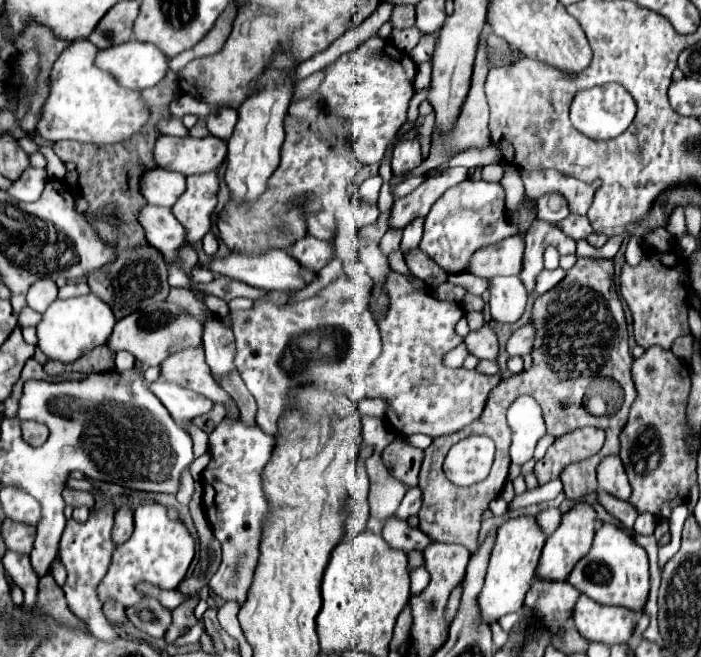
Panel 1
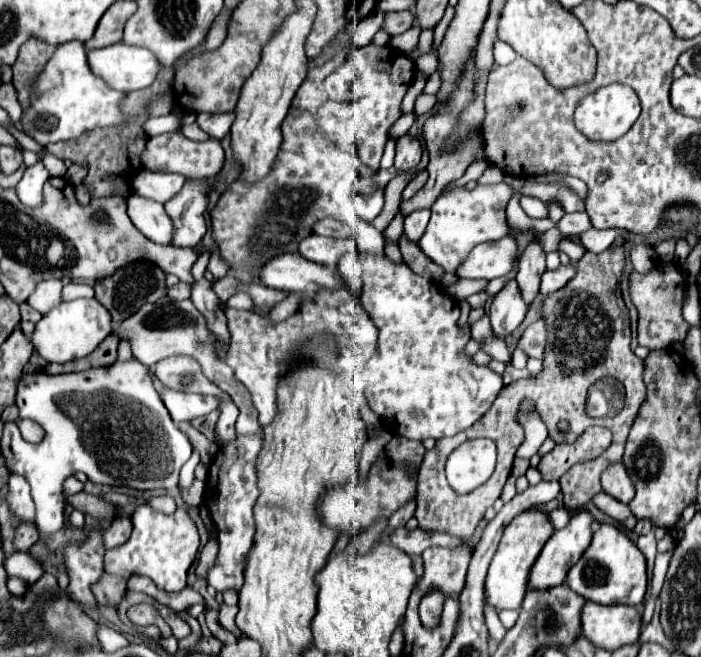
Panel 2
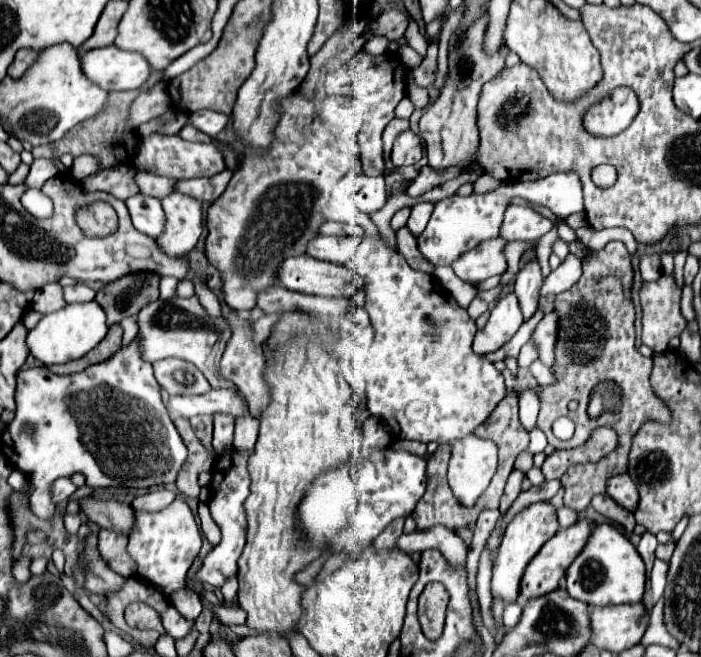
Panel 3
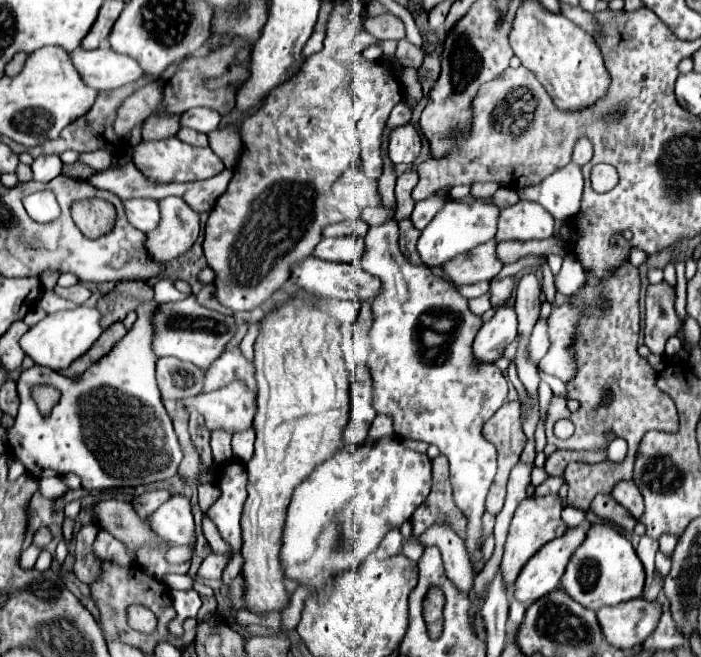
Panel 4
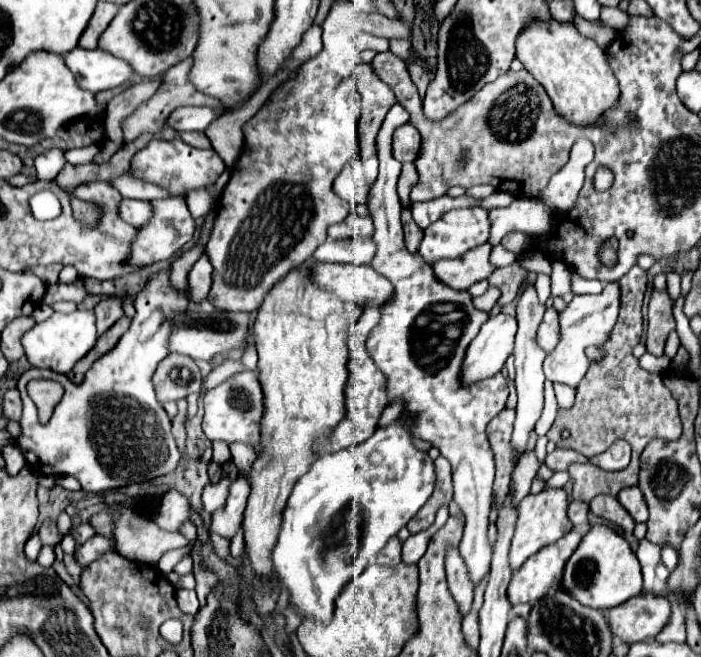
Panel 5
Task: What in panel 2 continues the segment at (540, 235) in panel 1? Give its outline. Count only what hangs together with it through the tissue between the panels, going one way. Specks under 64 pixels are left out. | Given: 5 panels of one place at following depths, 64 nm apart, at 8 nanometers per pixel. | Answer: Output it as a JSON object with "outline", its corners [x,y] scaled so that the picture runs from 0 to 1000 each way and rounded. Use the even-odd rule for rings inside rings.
{"outline":[[[802,362],[799,371],[796,371],[796,377],[799,382],[809,387],[812,393],[816,393],[819,399],[827,396],[827,390],[833,387],[833,377],[827,377],[827,374],[825,374],[819,365],[813,365],[813,362]],[[759,365],[739,399],[739,417],[736,417],[736,429],[742,432],[745,451],[750,457],[750,463],[756,463],[762,457],[762,451],[767,447],[767,426],[773,420],[773,414],[779,411],[779,399],[776,399],[776,377],[767,365]]]}

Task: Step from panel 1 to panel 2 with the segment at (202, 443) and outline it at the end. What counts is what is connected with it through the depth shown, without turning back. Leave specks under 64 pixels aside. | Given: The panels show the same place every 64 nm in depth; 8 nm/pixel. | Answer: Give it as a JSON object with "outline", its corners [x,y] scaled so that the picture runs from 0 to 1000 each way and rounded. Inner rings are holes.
{"outline":[[[277,688],[277,694],[260,709],[260,715],[257,715],[257,746],[260,746],[260,749],[274,740],[274,734],[277,734],[277,709],[280,709],[282,703],[285,703],[285,691]]]}

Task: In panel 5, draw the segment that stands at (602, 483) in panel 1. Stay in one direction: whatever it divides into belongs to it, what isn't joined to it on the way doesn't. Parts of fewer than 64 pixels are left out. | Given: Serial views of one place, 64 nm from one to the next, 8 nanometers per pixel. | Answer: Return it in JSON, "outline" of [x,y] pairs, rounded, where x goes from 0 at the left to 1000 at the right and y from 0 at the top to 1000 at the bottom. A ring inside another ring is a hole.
{"outline":[[[893,740],[882,752],[882,764],[899,779],[899,785],[907,795],[922,795],[924,791],[924,773],[919,764],[919,755],[910,740]]]}

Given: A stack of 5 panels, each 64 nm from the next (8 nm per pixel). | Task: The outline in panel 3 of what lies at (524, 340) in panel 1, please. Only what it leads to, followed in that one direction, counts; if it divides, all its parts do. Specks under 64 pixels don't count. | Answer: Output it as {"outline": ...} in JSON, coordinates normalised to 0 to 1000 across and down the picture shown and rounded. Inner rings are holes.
{"outline":[[[785,475],[785,478],[779,478],[779,481],[765,493],[765,499],[759,502],[759,511],[756,511],[756,521],[762,521],[762,527],[765,527],[765,533],[767,533],[767,545],[770,545],[782,560],[787,560],[787,554],[790,554],[793,502],[796,502],[793,478]]]}

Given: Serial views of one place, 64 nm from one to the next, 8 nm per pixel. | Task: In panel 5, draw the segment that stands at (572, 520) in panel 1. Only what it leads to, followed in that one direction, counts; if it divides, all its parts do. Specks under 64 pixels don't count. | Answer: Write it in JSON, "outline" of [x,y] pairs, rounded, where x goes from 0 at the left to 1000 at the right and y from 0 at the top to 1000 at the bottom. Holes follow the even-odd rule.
{"outline":[[[813,807],[796,825],[785,828],[782,834],[773,834],[770,840],[765,840],[765,846],[756,846],[742,865],[742,871],[730,874],[730,883],[725,892],[728,916],[762,919],[765,913],[779,907],[793,889],[799,889],[805,858],[825,834],[827,822],[830,822],[830,813],[822,807]]]}

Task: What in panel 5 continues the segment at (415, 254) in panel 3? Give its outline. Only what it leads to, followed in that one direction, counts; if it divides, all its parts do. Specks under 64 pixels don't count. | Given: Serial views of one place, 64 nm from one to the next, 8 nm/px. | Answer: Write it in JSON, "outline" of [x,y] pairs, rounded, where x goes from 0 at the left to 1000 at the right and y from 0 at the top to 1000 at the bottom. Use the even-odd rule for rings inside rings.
{"outline":[[[582,320],[573,323],[573,344],[576,344],[576,371],[579,381],[593,387],[596,384],[596,371],[602,365],[602,350],[593,344],[593,338],[588,335],[588,326]]]}

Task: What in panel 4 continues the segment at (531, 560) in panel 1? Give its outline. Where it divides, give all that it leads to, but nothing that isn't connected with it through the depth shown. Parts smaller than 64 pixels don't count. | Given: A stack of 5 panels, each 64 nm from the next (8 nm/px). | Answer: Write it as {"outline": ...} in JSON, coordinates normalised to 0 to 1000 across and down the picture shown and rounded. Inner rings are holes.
{"outline":[[[770,755],[770,758],[748,758],[742,764],[742,770],[736,773],[733,779],[733,788],[730,788],[730,798],[728,798],[728,807],[725,807],[725,822],[719,828],[719,846],[716,846],[716,858],[713,858],[713,874],[716,874],[716,883],[719,883],[719,892],[722,898],[730,898],[739,874],[745,871],[748,858],[785,822],[796,819],[805,813],[807,807],[807,798],[802,795],[799,788],[799,779],[802,779],[802,767],[799,767],[799,758],[796,755]]]}

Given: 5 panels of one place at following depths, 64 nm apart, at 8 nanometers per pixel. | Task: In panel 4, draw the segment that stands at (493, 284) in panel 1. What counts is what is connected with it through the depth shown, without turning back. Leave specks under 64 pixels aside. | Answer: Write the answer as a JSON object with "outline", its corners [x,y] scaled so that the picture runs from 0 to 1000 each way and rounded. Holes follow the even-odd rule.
{"outline":[[[730,466],[708,469],[708,478],[699,490],[688,493],[676,514],[676,542],[688,551],[705,551],[713,545],[716,533],[739,508],[739,481]]]}

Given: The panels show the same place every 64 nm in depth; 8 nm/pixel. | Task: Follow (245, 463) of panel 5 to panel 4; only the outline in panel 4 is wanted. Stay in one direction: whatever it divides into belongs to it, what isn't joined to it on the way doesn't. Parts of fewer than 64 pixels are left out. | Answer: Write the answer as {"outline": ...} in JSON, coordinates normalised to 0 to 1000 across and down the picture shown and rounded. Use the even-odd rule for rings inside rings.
{"outline":[[[354,651],[354,654],[345,654],[345,658],[337,658],[331,664],[331,688],[340,700],[348,700],[354,703],[362,691],[362,651]]]}

